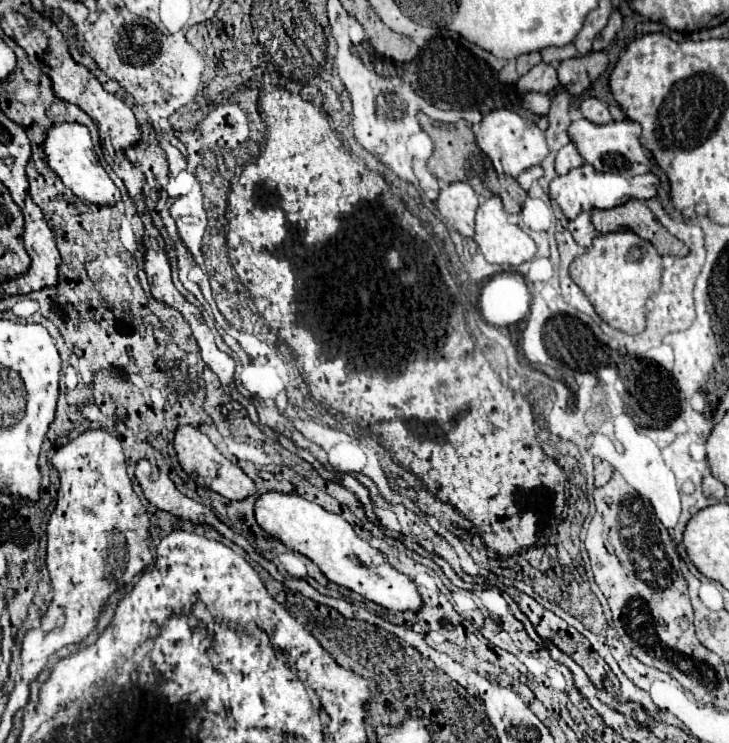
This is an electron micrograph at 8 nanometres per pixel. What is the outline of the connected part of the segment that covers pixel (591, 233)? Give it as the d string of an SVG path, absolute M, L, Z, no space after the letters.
M580 213L576 219L572 219L568 225L568 231L572 233L574 241L582 247L590 247L592 239L598 235L592 221L590 221L590 213Z

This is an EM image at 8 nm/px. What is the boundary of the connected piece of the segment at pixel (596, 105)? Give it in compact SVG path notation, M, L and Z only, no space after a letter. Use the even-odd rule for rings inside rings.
M596 97L584 99L584 101L580 103L580 111L582 111L582 115L584 115L588 121L598 123L598 125L612 121L612 115L610 115L606 103L602 103L602 101L596 99Z

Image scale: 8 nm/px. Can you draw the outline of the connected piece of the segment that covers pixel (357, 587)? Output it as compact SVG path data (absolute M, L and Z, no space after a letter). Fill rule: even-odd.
M268 491L258 497L254 513L258 525L264 531L280 539L288 549L312 559L332 583L348 587L390 611L422 609L422 597L418 593L416 583L408 575L396 571L386 561L386 555L382 551L372 547L368 541L360 539L354 533L352 525L340 515L330 513L320 505L310 503L298 495L284 495L274 491Z

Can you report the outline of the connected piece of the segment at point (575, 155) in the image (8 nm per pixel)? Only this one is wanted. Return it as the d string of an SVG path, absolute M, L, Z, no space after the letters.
M572 143L564 145L558 151L558 155L556 155L556 173L558 175L566 175L570 169L576 169L580 165L584 165L584 159L580 157L578 149Z

